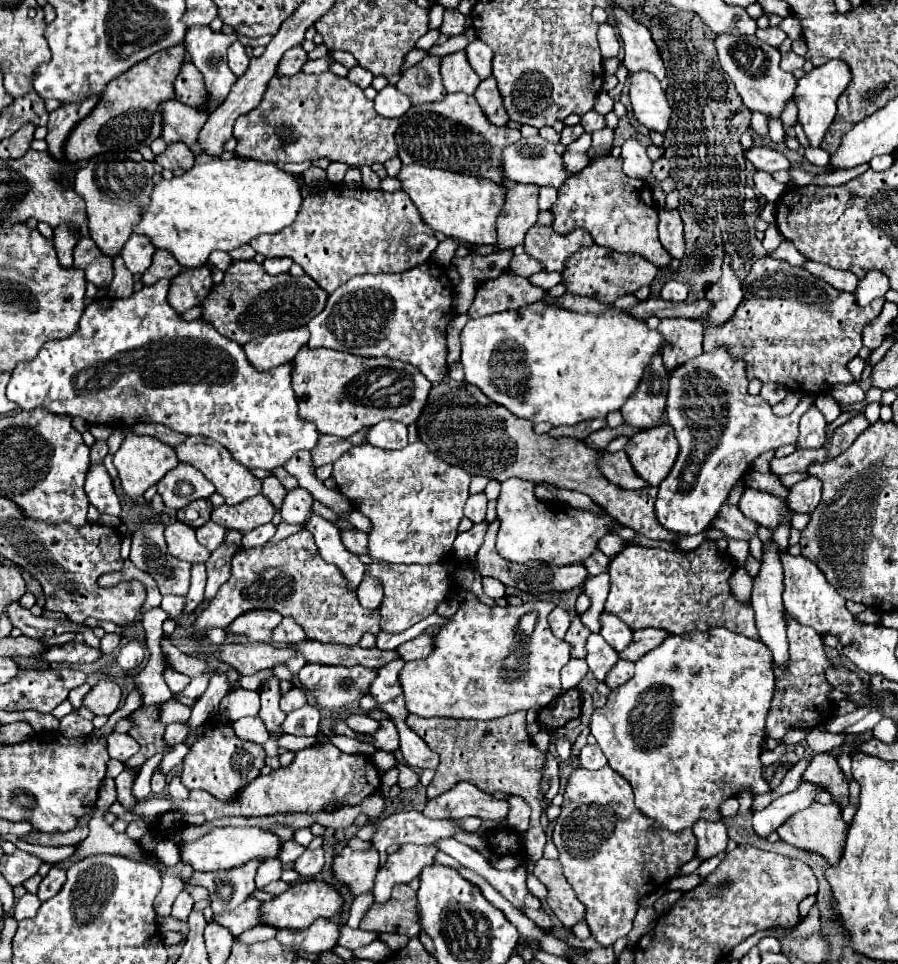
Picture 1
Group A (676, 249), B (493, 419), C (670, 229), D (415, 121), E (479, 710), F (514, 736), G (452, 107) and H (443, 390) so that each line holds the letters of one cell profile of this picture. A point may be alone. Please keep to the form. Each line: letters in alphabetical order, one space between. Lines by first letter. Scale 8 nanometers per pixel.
A C
B H
D G
E
F

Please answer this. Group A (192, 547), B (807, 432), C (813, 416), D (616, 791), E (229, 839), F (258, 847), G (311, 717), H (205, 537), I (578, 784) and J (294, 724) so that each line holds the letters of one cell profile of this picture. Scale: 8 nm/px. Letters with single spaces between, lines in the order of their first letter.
A
B C
D I
E F
G J
H

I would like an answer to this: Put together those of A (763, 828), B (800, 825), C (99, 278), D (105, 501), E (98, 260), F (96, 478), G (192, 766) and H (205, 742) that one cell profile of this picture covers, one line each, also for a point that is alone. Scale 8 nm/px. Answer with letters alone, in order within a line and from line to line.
A
B
C E
D F
G H

